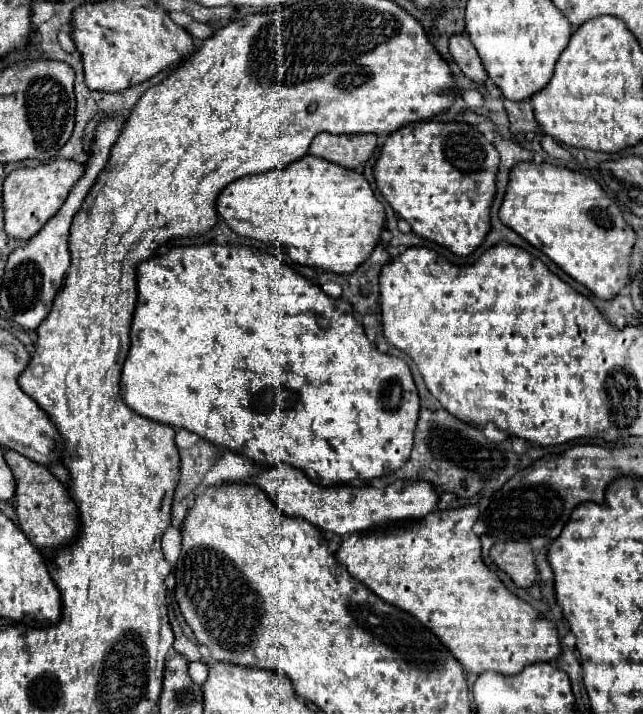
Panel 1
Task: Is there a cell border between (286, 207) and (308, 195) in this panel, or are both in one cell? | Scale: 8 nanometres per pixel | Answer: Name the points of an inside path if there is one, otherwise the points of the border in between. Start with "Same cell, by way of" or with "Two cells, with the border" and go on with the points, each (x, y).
Same cell, by way of (286, 208)

